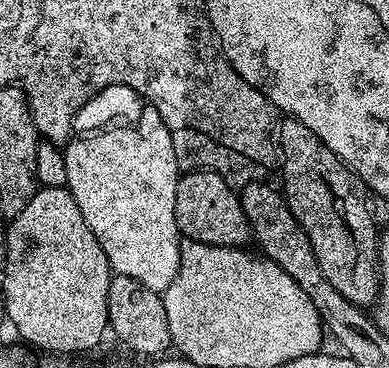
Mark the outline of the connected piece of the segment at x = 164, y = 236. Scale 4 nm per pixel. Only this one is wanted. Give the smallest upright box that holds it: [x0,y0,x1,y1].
[63,107,182,291]

